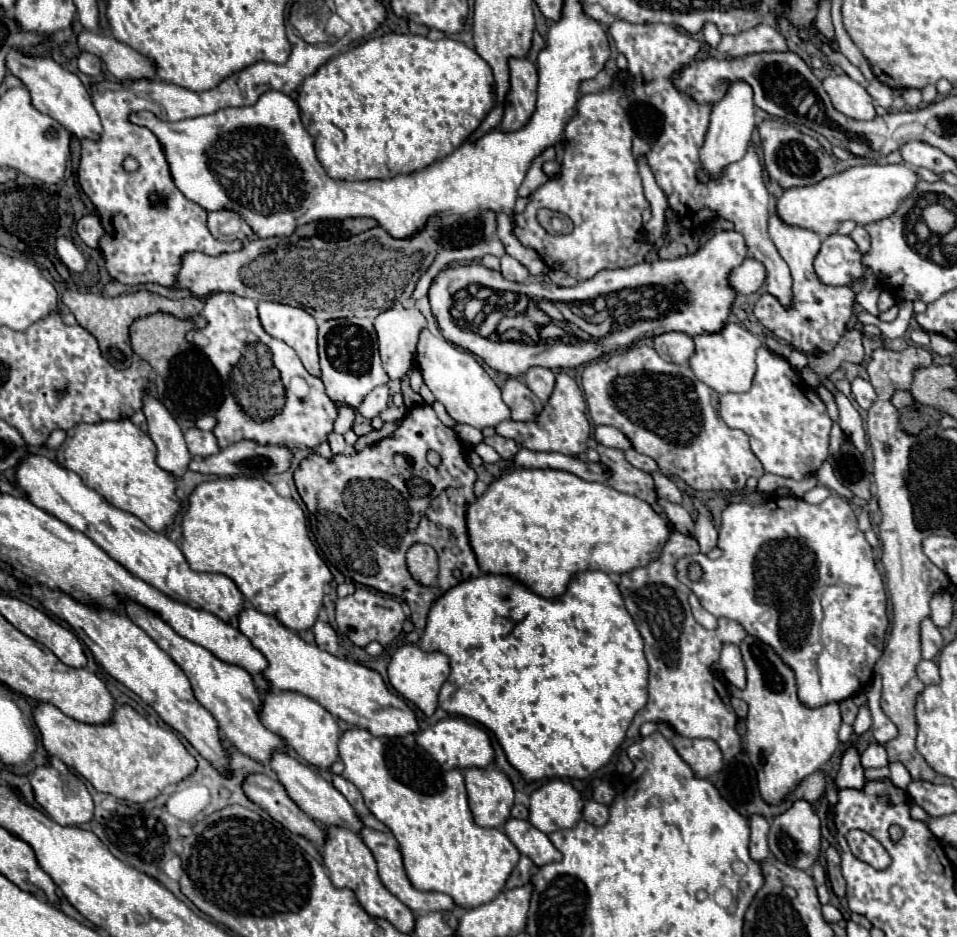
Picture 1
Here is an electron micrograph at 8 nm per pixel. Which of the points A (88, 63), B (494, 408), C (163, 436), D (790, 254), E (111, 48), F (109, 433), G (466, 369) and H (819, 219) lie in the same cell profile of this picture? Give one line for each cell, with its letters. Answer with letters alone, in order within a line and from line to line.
A
B G
C
D
E
F
H

